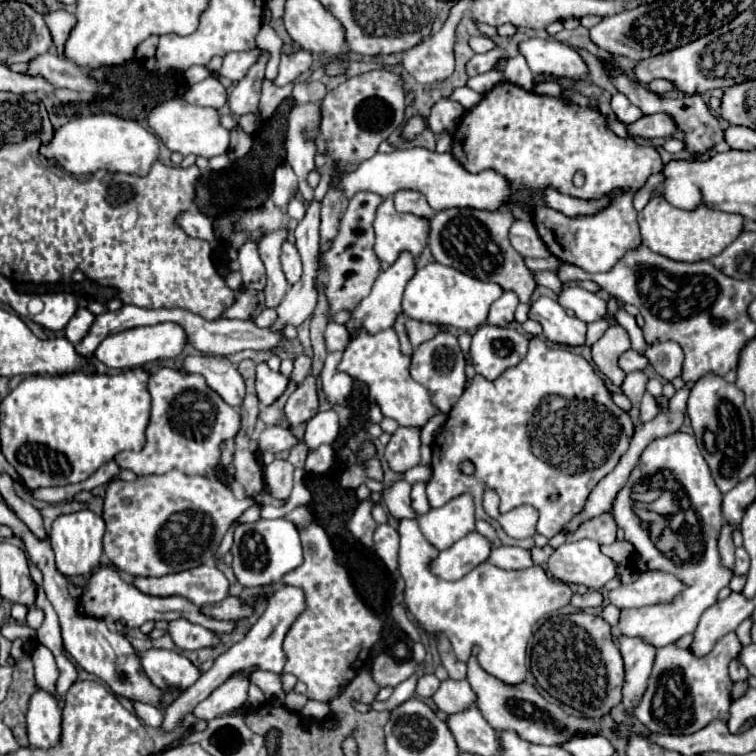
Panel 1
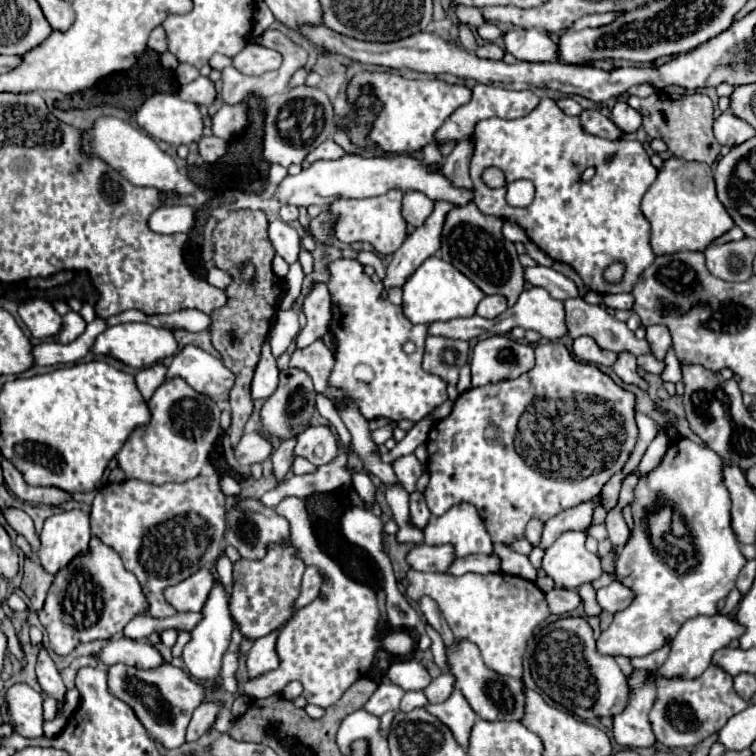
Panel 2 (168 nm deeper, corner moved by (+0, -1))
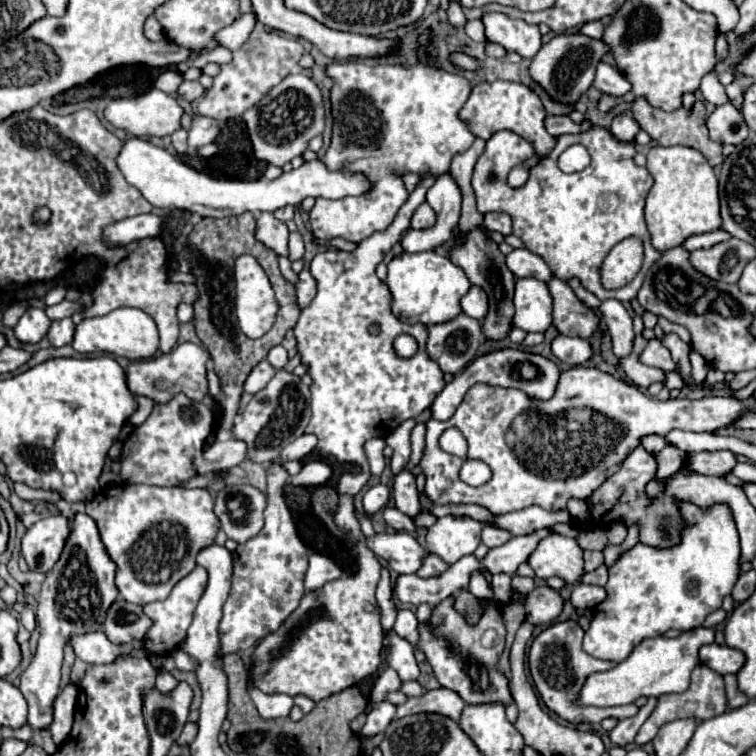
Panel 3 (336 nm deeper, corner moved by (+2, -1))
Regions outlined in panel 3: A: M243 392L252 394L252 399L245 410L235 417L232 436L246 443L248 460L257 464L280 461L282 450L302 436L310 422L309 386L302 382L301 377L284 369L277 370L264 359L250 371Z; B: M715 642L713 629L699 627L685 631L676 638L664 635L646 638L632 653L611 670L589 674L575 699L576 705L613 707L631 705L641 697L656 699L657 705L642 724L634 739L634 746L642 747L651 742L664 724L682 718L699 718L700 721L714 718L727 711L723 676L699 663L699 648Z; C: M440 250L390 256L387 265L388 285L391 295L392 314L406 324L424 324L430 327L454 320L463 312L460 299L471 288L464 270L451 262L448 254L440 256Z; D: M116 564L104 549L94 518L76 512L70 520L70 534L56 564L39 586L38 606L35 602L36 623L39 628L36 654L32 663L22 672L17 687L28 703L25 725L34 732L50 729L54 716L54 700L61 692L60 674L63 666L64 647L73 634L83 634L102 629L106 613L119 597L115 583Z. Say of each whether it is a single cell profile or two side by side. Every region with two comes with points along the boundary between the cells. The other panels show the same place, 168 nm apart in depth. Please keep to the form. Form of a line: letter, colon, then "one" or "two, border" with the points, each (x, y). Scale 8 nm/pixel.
A: two, border (277, 370), (265, 385), (252, 395)
B: two, border (699, 663), (691, 671), (690, 681), (685, 690), (663, 693), (655, 698)
C: one
D: one

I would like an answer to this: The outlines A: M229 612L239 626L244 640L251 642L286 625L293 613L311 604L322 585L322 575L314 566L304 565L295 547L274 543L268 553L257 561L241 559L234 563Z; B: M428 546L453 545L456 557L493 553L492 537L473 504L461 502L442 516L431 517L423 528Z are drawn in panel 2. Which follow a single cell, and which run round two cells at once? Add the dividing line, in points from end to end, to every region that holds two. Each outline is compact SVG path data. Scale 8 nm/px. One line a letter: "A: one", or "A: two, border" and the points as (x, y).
A: two, border (307, 567), (301, 575), (299, 593), (293, 604), (294, 612)
B: one

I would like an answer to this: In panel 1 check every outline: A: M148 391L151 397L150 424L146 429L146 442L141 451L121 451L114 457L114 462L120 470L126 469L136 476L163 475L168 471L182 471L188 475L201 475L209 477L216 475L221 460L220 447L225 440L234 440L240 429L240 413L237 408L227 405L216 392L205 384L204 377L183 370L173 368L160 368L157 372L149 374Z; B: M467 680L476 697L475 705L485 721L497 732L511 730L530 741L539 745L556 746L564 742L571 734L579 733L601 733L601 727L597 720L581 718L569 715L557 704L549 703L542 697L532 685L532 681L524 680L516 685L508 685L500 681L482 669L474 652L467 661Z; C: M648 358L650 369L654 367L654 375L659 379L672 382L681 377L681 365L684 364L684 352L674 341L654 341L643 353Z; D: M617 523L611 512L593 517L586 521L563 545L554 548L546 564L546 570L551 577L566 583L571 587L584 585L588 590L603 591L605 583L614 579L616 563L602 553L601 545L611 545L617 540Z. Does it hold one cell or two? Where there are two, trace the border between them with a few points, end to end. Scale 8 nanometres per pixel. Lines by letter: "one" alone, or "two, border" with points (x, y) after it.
A: one
B: one
C: one
D: two, border (568, 539), (587, 538), (594, 540), (600, 545)

